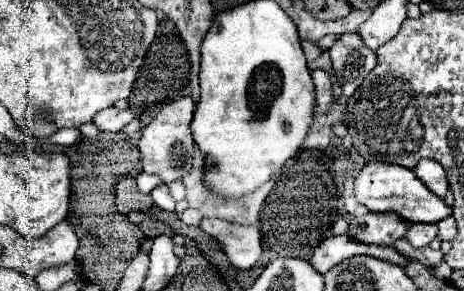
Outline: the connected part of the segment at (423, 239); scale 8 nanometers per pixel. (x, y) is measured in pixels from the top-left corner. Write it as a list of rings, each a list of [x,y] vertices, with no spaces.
[[[413,223],[413,225],[409,225],[407,235],[405,235],[405,239],[413,247],[427,247],[435,237],[437,237],[437,225],[433,225],[433,223],[429,223],[429,225]]]

